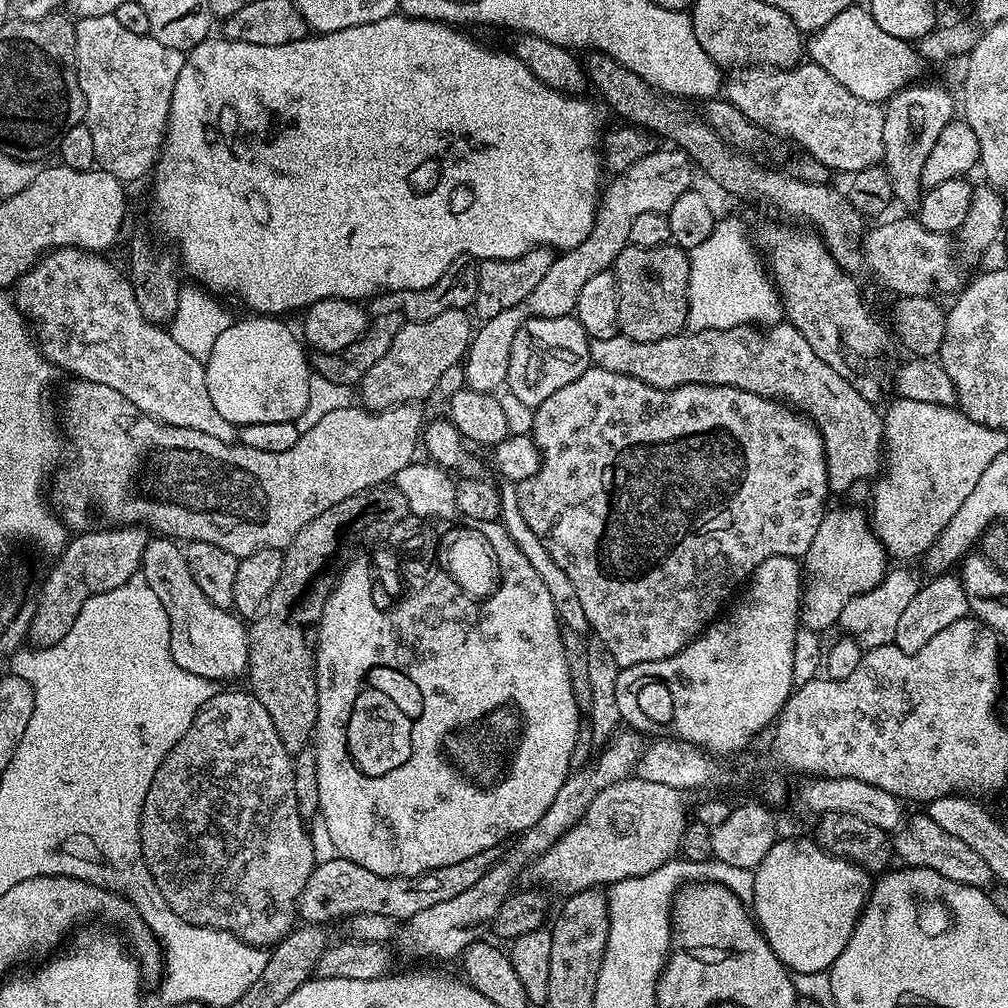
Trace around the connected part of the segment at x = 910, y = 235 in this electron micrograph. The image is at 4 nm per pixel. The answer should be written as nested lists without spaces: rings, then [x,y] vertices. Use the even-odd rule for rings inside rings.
[[[912,218],[912,220],[888,220],[885,219],[883,222],[885,224],[880,224],[877,228],[869,227],[867,229],[866,235],[863,237],[862,240],[862,256],[864,252],[864,260],[868,263],[868,268],[870,271],[873,272],[874,275],[877,276],[878,279],[881,280],[882,283],[885,284],[886,287],[889,288],[890,291],[896,292],[895,295],[897,297],[901,296],[930,296],[935,297],[937,295],[936,292],[952,292],[955,293],[957,289],[961,287],[962,281],[960,282],[960,272],[956,269],[956,260],[952,257],[952,248],[954,252],[954,244],[952,244],[947,235],[942,232],[935,232],[934,230],[926,230],[926,226],[922,226],[919,222],[919,219]]]

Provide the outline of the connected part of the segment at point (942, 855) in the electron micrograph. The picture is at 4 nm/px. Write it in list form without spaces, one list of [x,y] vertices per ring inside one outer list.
[[[927,814],[909,815],[903,827],[892,836],[892,847],[899,863],[909,868],[929,868],[950,878],[950,882],[962,882],[975,888],[987,889],[993,883],[994,877],[986,858],[982,858],[978,850],[970,850],[962,838],[954,838],[954,834],[942,830],[942,826]]]

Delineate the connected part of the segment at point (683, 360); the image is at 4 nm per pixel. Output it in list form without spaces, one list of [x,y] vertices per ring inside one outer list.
[[[790,323],[773,324],[767,331],[756,326],[704,329],[701,332],[688,330],[678,336],[662,338],[658,342],[634,342],[634,338],[621,334],[614,338],[592,340],[588,349],[592,355],[591,363],[595,367],[614,370],[614,374],[633,376],[655,388],[712,384],[730,386],[787,402],[793,409],[807,416],[820,432],[824,453],[828,456],[828,487],[833,493],[844,492],[847,488],[854,487],[859,480],[872,475],[875,477],[881,471],[884,452],[884,422],[881,413],[876,413],[872,409],[875,407],[866,398],[862,398],[862,394],[858,394],[858,390],[854,390],[854,386],[850,386],[842,374],[834,374],[834,370],[830,370],[830,366],[826,366],[826,362],[814,354],[814,346],[810,346],[810,342],[806,342],[806,338],[802,338],[802,334]]]

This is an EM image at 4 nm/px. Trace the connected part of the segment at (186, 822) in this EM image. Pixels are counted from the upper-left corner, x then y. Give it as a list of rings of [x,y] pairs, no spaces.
[[[216,691],[209,700],[200,707],[200,713],[192,719],[192,725],[182,734],[180,741],[164,756],[158,766],[150,786],[146,790],[146,802],[140,815],[140,854],[148,873],[154,878],[158,890],[162,890],[162,898],[170,902],[170,910],[178,914],[186,922],[194,926],[206,926],[226,930],[240,940],[257,946],[275,946],[284,936],[291,932],[298,920],[300,895],[310,878],[312,869],[316,867],[314,848],[311,846],[311,834],[305,817],[298,810],[298,798],[294,794],[294,770],[292,769],[293,753],[282,746],[282,738],[278,738],[278,730],[274,730],[274,722],[270,722],[270,714],[262,702],[253,696],[251,691],[224,692]]]

